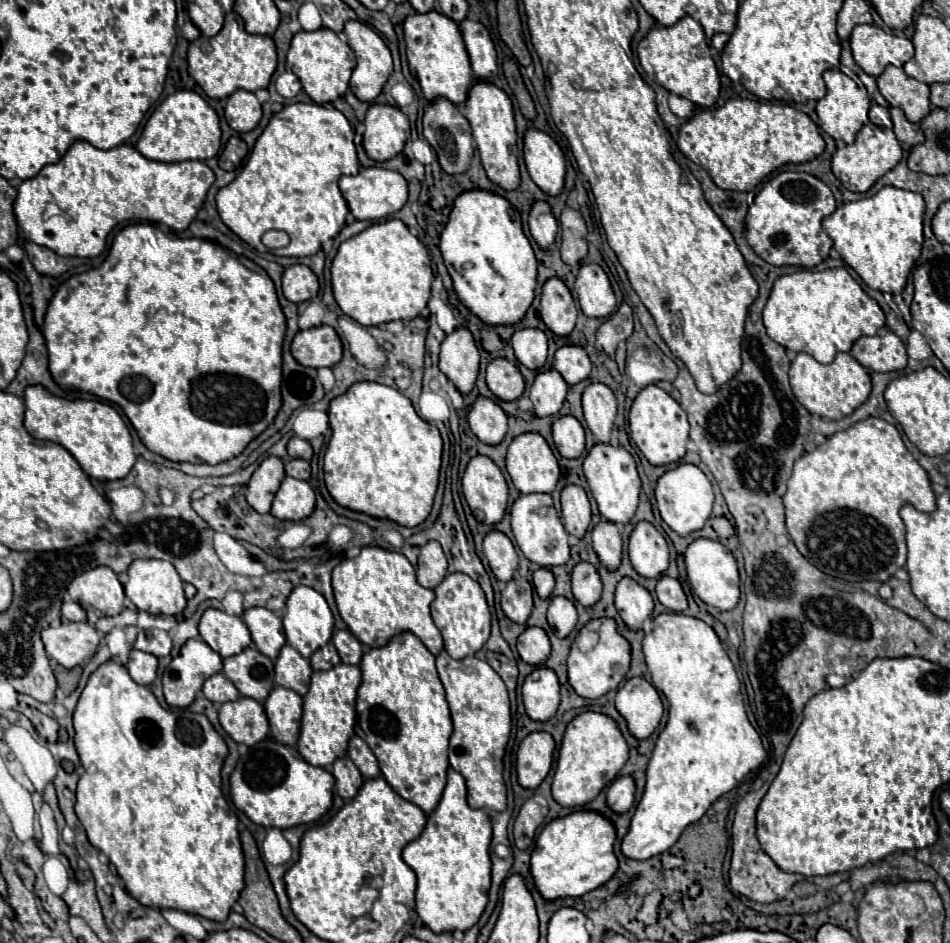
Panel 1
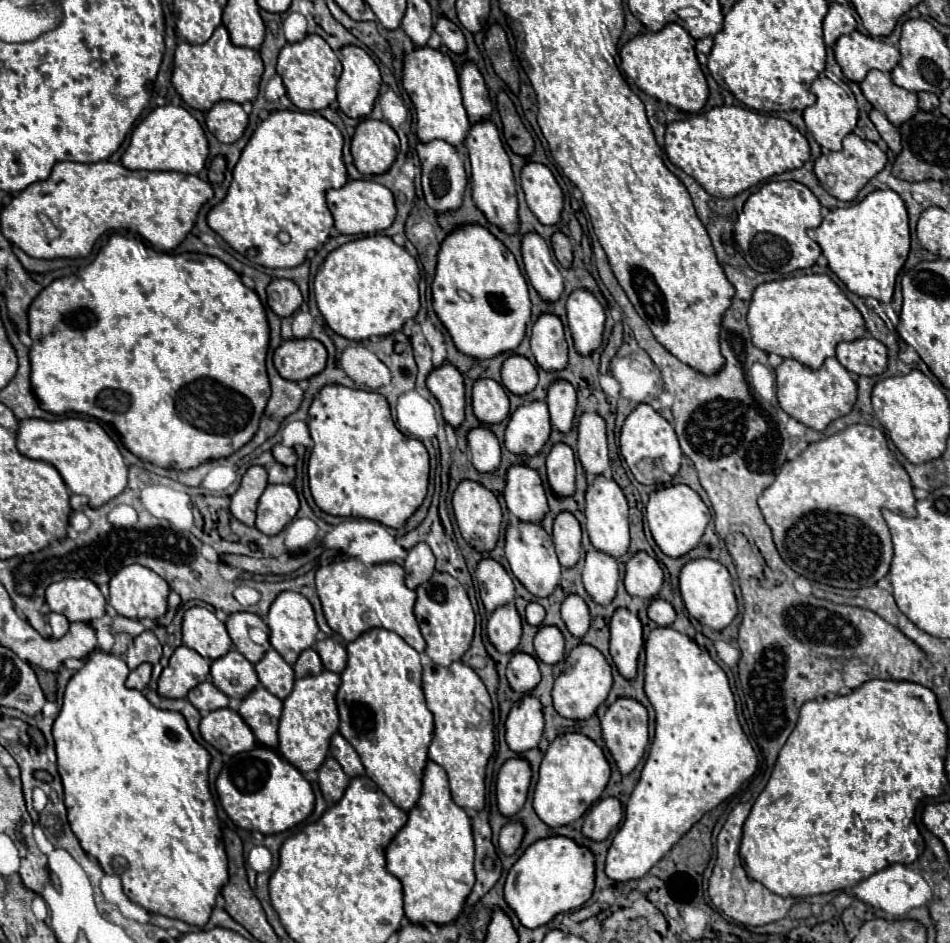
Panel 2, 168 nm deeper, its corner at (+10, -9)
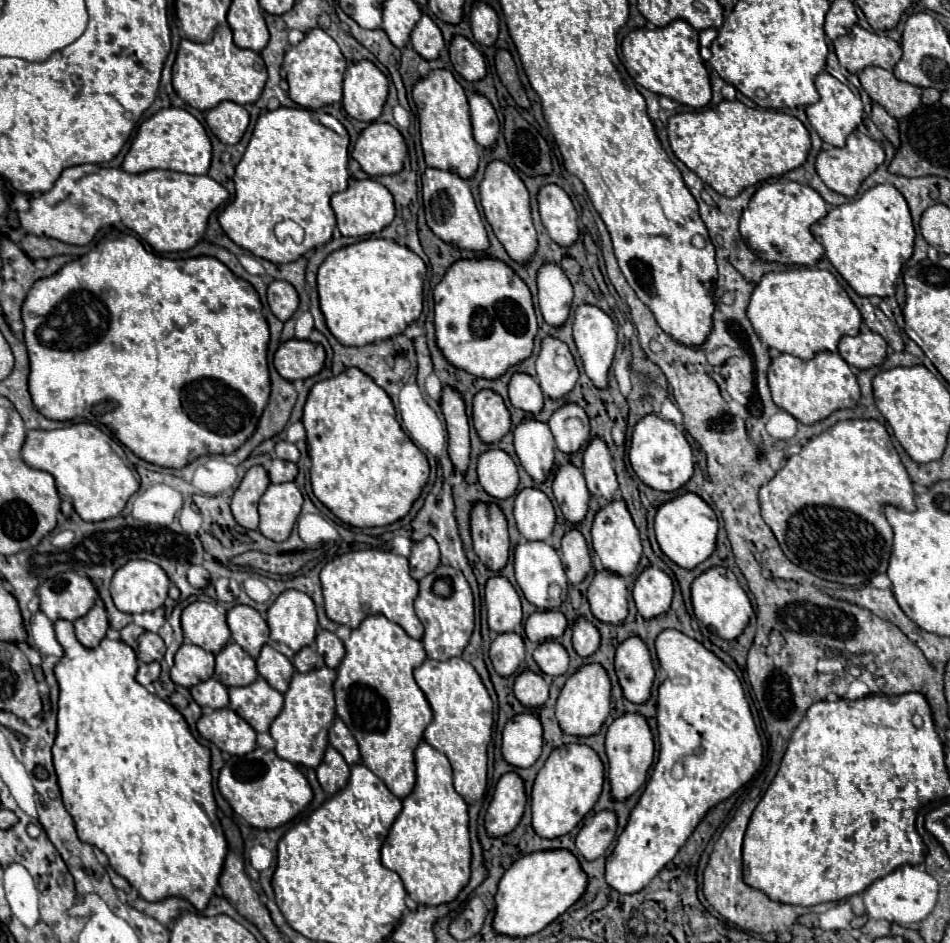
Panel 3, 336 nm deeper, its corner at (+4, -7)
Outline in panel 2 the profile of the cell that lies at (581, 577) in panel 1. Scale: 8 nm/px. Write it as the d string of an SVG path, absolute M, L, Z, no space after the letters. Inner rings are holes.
M569 594L561 604L561 618L567 624L569 632L581 638L589 628L589 608L579 594Z

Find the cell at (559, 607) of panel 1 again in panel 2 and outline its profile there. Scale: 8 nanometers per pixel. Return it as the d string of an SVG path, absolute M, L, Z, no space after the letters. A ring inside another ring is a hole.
M539 626L535 634L535 652L545 664L557 664L565 654L565 640L557 626Z

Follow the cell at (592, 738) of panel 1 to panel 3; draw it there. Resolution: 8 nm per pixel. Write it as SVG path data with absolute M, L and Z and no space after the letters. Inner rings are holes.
M565 744L551 752L545 766L539 770L531 790L531 826L541 838L559 838L569 834L593 808L603 790L603 764L593 748L585 744Z

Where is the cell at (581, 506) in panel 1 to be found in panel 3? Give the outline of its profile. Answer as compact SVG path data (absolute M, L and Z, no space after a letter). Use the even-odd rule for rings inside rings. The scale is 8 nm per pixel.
M571 530L563 536L561 550L559 550L561 562L565 566L567 578L571 584L579 584L585 580L587 572L591 570L591 558L589 558L589 548L585 538L581 536L579 530Z

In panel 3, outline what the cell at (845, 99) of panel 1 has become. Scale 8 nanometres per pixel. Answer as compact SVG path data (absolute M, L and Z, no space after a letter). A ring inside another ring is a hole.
M821 72L815 78L815 88L819 92L819 102L807 106L807 118L819 138L831 146L845 146L845 138L861 124L863 120L863 102L859 96L855 96L843 82L833 78L827 72Z

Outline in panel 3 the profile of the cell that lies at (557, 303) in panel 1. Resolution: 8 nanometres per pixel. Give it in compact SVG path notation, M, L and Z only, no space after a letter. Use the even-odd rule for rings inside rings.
M545 338L537 358L537 382L545 396L559 400L567 396L579 380L579 370L569 348L557 338Z

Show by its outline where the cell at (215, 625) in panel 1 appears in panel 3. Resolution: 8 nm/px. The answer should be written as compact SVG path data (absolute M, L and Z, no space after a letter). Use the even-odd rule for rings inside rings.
M193 602L181 614L185 638L207 652L217 654L231 638L225 614L209 602Z

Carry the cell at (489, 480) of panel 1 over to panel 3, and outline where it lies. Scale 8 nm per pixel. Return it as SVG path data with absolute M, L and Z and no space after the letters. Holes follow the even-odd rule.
M475 504L471 512L473 548L479 560L493 572L505 568L509 558L507 520L495 504Z

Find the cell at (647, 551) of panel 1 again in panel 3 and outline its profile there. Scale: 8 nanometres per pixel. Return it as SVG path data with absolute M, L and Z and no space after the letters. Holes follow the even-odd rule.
M657 566L645 568L633 588L633 600L645 620L653 620L669 610L673 600L673 582Z

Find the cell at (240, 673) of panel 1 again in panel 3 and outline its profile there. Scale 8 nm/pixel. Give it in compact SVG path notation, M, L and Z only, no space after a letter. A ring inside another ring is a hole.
M229 642L217 656L215 656L215 674L213 678L231 686L247 686L257 678L255 660L235 642Z

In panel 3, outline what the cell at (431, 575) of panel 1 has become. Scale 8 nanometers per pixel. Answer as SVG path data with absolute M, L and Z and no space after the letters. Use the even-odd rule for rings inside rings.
M427 536L421 542L415 542L409 554L409 566L411 566L411 576L415 580L425 578L439 566L439 546L431 536Z

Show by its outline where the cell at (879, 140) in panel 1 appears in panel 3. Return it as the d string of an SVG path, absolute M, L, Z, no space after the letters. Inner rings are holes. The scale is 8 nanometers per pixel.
M855 130L853 134L849 134L847 138L847 144L843 148L827 148L827 150L821 150L819 156L817 156L817 162L815 162L815 170L817 174L821 176L821 180L825 182L825 186L837 194L843 194L847 198L853 198L857 194L857 188L861 186L861 182L871 174L875 172L875 168L879 164L883 164L885 160L885 152L883 148L869 136L861 134L859 130Z

